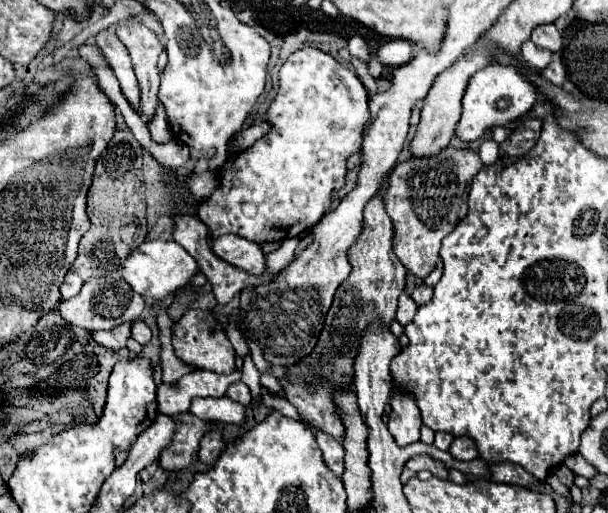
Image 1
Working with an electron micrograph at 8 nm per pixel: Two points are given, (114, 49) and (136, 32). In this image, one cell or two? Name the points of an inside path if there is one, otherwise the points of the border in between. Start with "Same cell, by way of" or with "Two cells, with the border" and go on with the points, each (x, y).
Two cells, with the border (115, 33), (122, 41), (122, 44), (125, 44), (131, 58), (131, 63), (133, 63), (134, 74), (139, 86), (137, 111)

